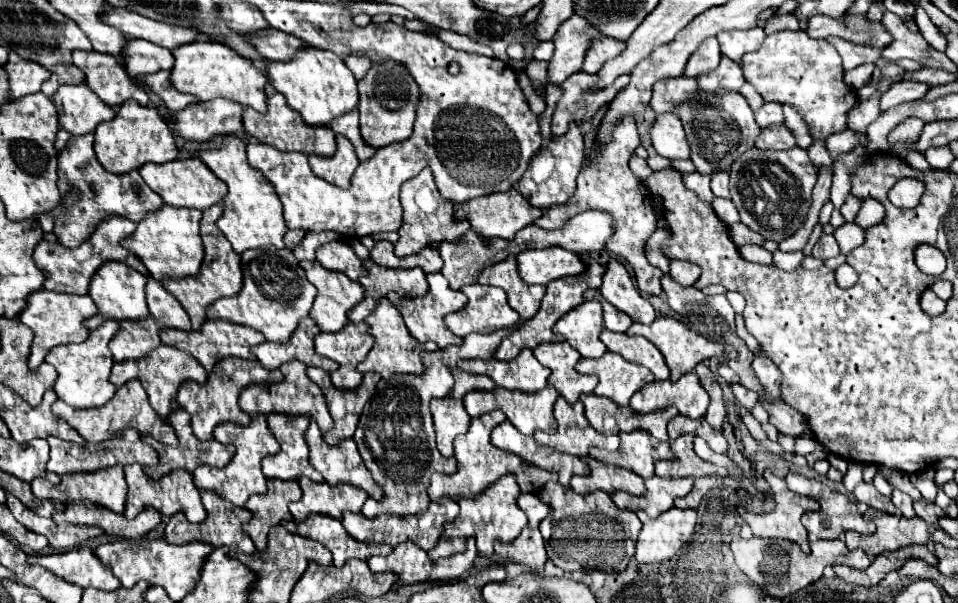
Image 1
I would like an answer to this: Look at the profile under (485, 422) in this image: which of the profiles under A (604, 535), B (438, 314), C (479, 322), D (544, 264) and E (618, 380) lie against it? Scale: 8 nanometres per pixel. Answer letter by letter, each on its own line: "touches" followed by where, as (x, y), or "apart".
A: touches (546, 484)
B: apart
C: apart
D: apart
E: apart

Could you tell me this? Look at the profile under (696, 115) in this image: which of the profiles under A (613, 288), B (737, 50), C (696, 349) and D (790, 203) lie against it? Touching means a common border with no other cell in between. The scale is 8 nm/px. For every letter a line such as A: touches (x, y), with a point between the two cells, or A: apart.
A: apart
B: apart
C: apart
D: touches (739, 156)

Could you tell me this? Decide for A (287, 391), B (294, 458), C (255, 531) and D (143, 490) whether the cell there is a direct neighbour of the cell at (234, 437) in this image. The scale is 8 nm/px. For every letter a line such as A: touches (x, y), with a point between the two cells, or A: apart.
A: touches (258, 415)
B: touches (271, 453)
C: touches (258, 493)
D: touches (195, 483)

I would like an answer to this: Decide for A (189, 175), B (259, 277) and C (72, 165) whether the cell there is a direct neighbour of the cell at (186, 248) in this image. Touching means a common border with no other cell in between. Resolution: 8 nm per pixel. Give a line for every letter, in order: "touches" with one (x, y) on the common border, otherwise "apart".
A: touches (184, 207)
B: apart
C: touches (150, 212)

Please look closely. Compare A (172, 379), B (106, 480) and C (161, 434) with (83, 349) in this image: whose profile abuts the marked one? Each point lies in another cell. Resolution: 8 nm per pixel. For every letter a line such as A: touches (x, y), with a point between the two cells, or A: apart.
A: touches (109, 375)
B: apart
C: touches (87, 407)

